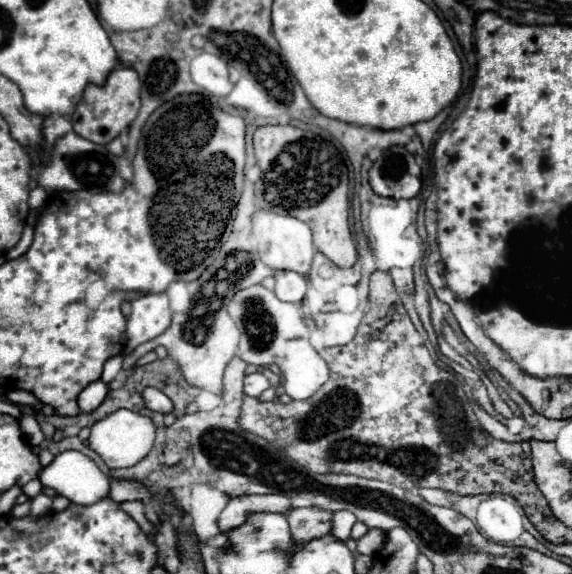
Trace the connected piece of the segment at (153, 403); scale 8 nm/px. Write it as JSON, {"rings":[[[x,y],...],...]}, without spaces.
{"rings":[[[146,388],[142,392],[142,396],[146,400],[146,408],[150,408],[154,412],[160,412],[160,414],[174,412],[174,402],[164,392],[160,392],[158,388]]]}

